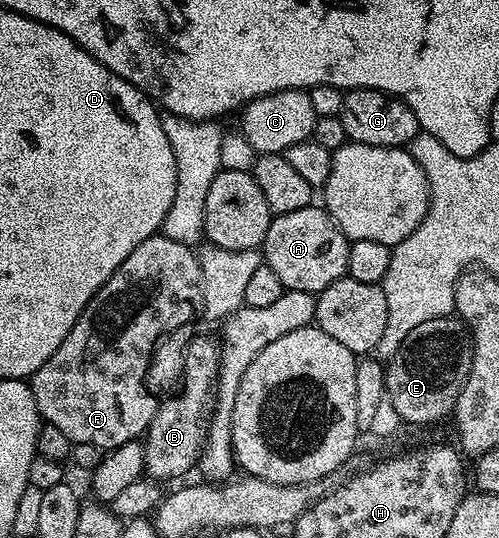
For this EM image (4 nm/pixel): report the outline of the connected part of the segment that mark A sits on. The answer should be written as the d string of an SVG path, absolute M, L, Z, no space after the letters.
M312 205L293 213L274 216L269 233L265 233L261 255L265 266L281 277L284 289L318 293L347 275L349 240L339 232L339 226L322 206Z

